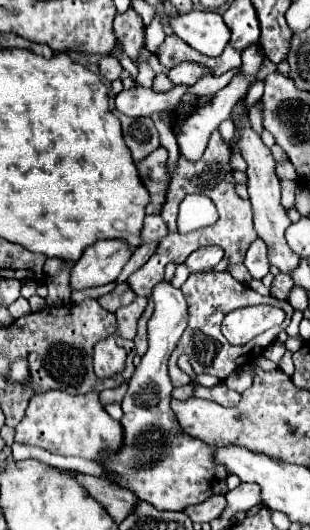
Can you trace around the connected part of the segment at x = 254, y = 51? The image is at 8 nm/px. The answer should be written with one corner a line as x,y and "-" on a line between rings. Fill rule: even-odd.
259,43
247,47
247,49
243,51
243,73
241,73
241,75
235,75
233,81
231,81
225,89
221,89
221,91
215,93
215,99
213,99
209,105
197,107
195,113
183,123
183,127
181,127
179,133
177,133
177,145
179,145
179,151
181,151
181,155
183,155
185,159
197,161
197,159
203,155
211,133
219,127
221,121
225,121
225,119
231,117
231,111
233,111
233,107
237,105
237,101
239,101
239,99
249,91
249,87
255,83
257,69
263,65
263,61
265,61
265,55
263,55
263,49
259,47

